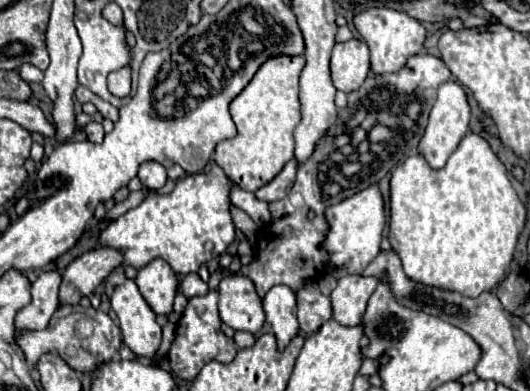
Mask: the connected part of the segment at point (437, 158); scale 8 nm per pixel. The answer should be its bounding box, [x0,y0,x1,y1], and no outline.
[418,82,470,168]

